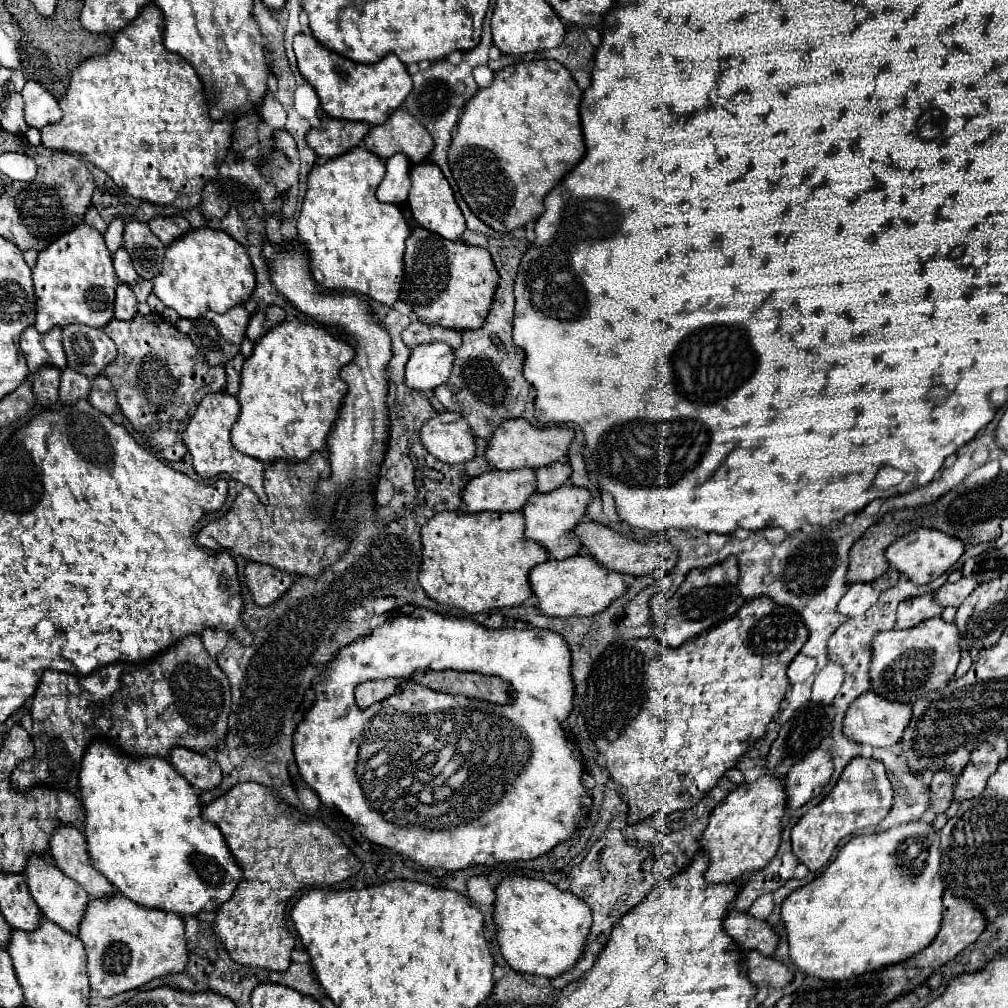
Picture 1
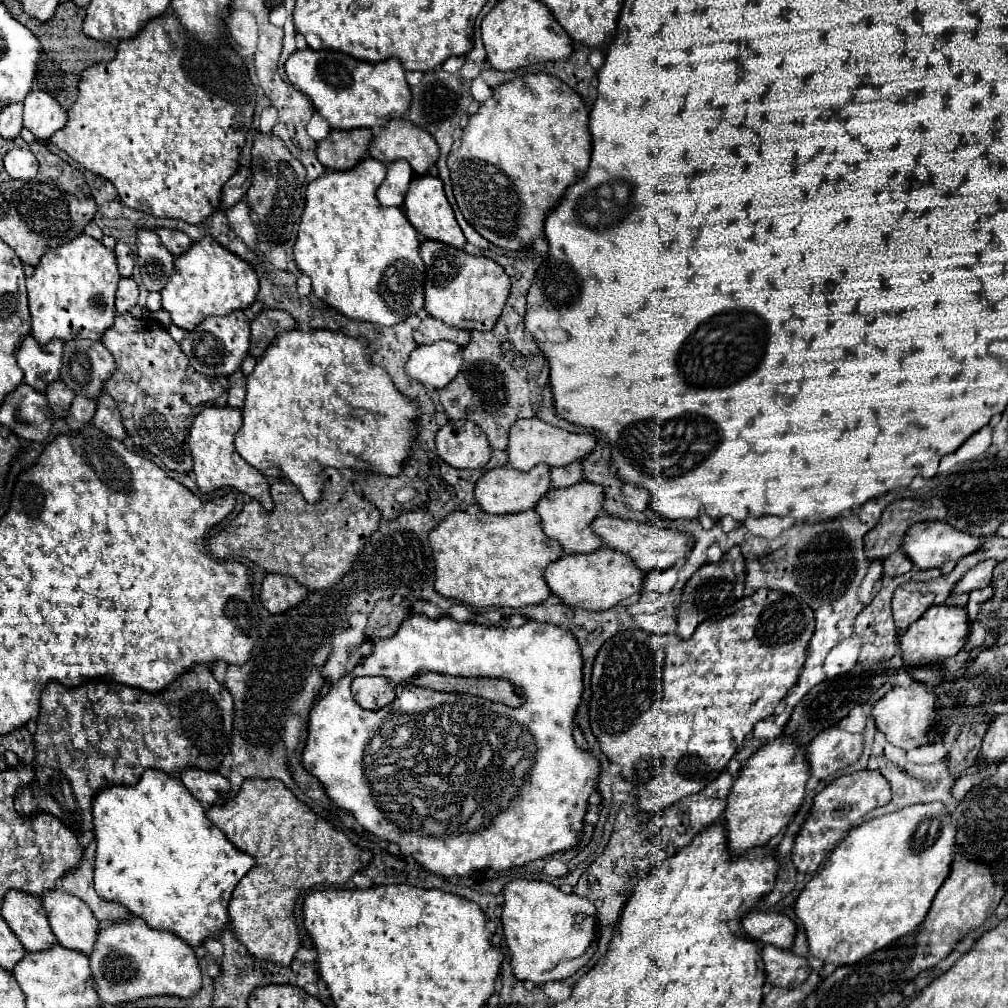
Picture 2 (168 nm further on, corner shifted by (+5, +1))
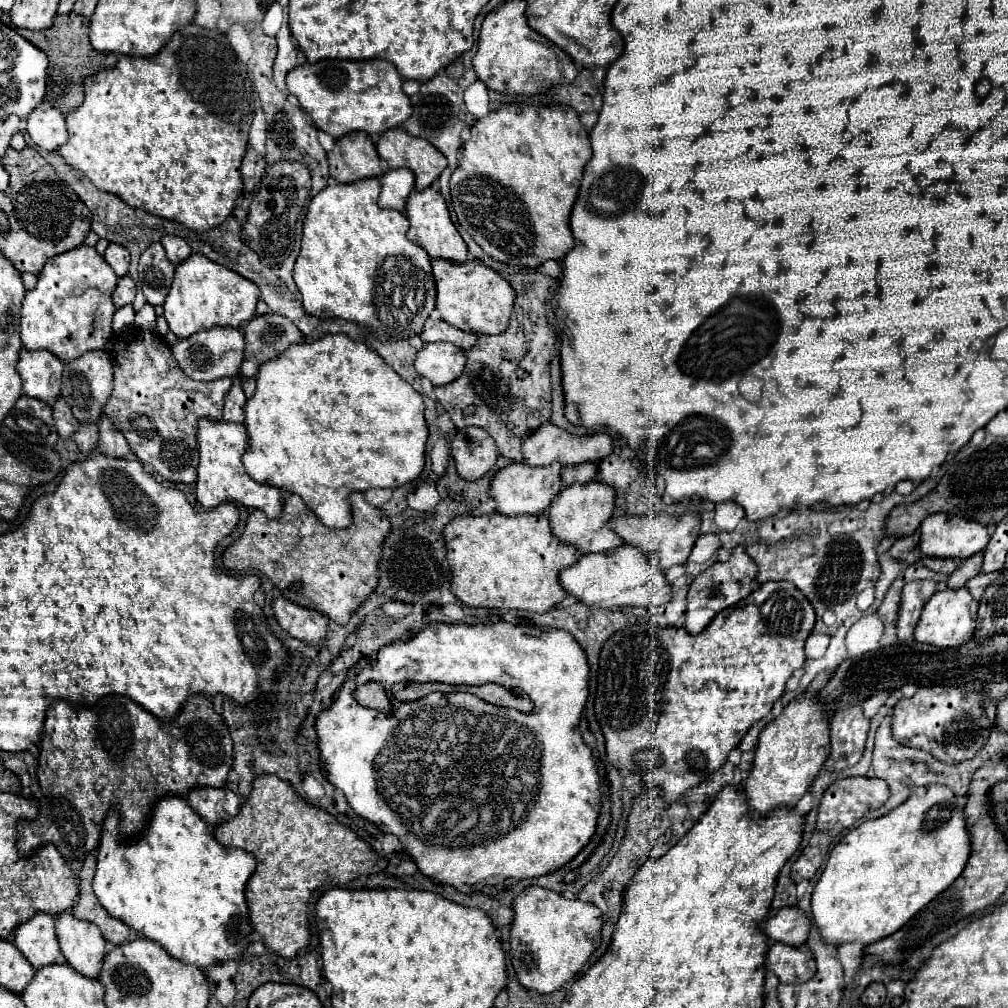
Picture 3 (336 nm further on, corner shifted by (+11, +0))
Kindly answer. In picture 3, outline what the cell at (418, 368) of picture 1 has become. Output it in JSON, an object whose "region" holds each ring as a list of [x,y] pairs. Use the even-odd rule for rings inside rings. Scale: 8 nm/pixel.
{"region":[[[431,342],[417,352],[415,370],[419,376],[429,378],[433,386],[443,386],[461,376],[465,362],[467,358],[457,346],[449,342]]]}

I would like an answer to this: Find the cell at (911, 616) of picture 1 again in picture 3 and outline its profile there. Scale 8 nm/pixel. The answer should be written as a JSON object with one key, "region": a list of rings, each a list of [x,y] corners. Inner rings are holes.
{"region":[[[933,580],[923,582],[907,582],[901,590],[899,618],[897,618],[897,636],[899,640],[909,640],[913,636],[913,628],[921,616],[925,602],[933,596],[937,586]]]}

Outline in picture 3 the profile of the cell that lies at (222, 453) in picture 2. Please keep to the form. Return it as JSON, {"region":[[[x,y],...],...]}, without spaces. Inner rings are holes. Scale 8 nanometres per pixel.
{"region":[[[203,418],[197,424],[197,444],[199,444],[199,466],[197,466],[195,496],[203,508],[215,508],[221,502],[239,502],[251,510],[263,510],[267,518],[277,518],[281,514],[283,502],[281,490],[255,482],[241,464],[241,454],[247,448],[247,430],[243,424]]]}

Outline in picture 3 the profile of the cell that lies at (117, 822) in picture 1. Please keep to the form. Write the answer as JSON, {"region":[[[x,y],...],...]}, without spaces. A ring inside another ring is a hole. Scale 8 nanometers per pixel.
{"region":[[[165,794],[153,804],[145,828],[131,838],[121,838],[121,814],[107,812],[93,892],[113,918],[125,920],[139,936],[159,942],[183,962],[205,968],[213,962],[239,960],[245,948],[259,940],[247,920],[243,896],[255,864],[253,854],[221,846],[185,798]]]}

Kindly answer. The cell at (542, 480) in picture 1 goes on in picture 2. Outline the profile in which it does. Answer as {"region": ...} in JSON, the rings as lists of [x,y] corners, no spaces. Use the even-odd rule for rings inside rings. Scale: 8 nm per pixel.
{"region":[[[581,461],[569,463],[565,467],[551,469],[551,487],[571,487],[583,481],[583,465]]]}

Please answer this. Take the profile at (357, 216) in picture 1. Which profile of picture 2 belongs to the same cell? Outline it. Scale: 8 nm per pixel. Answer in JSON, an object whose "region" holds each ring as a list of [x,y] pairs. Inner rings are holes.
{"region":[[[365,159],[351,171],[327,171],[307,187],[307,205],[299,223],[299,237],[295,243],[295,265],[313,283],[313,295],[329,307],[341,311],[345,317],[369,321],[379,325],[395,325],[407,321],[409,315],[423,311],[425,295],[425,263],[419,255],[419,235],[405,219],[399,207],[383,207],[375,191],[383,183],[387,167],[375,159]]]}

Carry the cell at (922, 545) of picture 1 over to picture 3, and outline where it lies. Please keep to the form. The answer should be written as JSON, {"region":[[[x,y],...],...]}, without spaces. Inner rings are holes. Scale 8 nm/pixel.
{"region":[[[945,514],[927,516],[919,534],[919,552],[929,558],[969,558],[989,542],[989,528]]]}

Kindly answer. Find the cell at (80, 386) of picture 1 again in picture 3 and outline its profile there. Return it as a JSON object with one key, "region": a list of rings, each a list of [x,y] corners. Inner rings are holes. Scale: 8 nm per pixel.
{"region":[[[79,424],[77,432],[73,434],[75,444],[87,456],[91,450],[97,448],[97,424]]]}

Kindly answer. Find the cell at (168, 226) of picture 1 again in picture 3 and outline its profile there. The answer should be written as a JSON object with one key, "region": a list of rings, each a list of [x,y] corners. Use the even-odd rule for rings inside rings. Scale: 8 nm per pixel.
{"region":[[[163,236],[161,244],[163,244],[165,252],[167,252],[167,258],[169,258],[173,264],[183,262],[183,260],[191,254],[189,244],[187,244],[183,238],[179,238],[179,236]]]}

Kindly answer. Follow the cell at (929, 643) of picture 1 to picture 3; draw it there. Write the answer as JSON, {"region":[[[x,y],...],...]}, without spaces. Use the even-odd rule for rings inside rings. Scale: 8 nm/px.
{"region":[[[967,588],[937,590],[921,612],[921,618],[915,626],[913,640],[921,642],[921,644],[937,644],[939,648],[955,648],[959,644],[965,644],[967,640],[971,640],[973,630],[975,630],[977,606],[979,606],[979,602],[973,600],[973,596],[967,592]]]}

